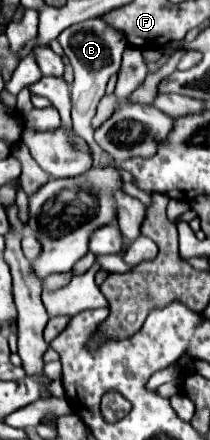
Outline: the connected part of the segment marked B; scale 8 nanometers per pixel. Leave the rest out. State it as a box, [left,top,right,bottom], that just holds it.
[58,18,128,162]

